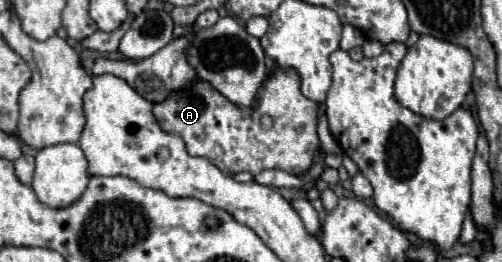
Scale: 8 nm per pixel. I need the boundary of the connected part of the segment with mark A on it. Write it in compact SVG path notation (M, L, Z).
M281 67L269 73L255 99L255 107L237 107L207 81L195 79L189 87L173 91L165 101L155 103L153 115L163 131L183 137L189 155L209 159L225 175L241 171L257 175L263 169L281 169L293 175L305 173L319 149L319 103L303 97L295 69Z

